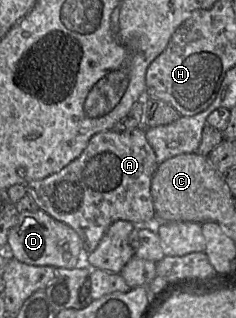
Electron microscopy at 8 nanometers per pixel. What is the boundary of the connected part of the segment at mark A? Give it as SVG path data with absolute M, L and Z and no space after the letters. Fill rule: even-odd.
M144 128L124 132L108 130L93 135L81 155L59 172L30 182L26 189L40 210L73 228L83 242L83 249L91 253L115 221L127 220L135 225L147 225L154 221L156 213L151 195L151 181L157 166L155 152L146 139Z

